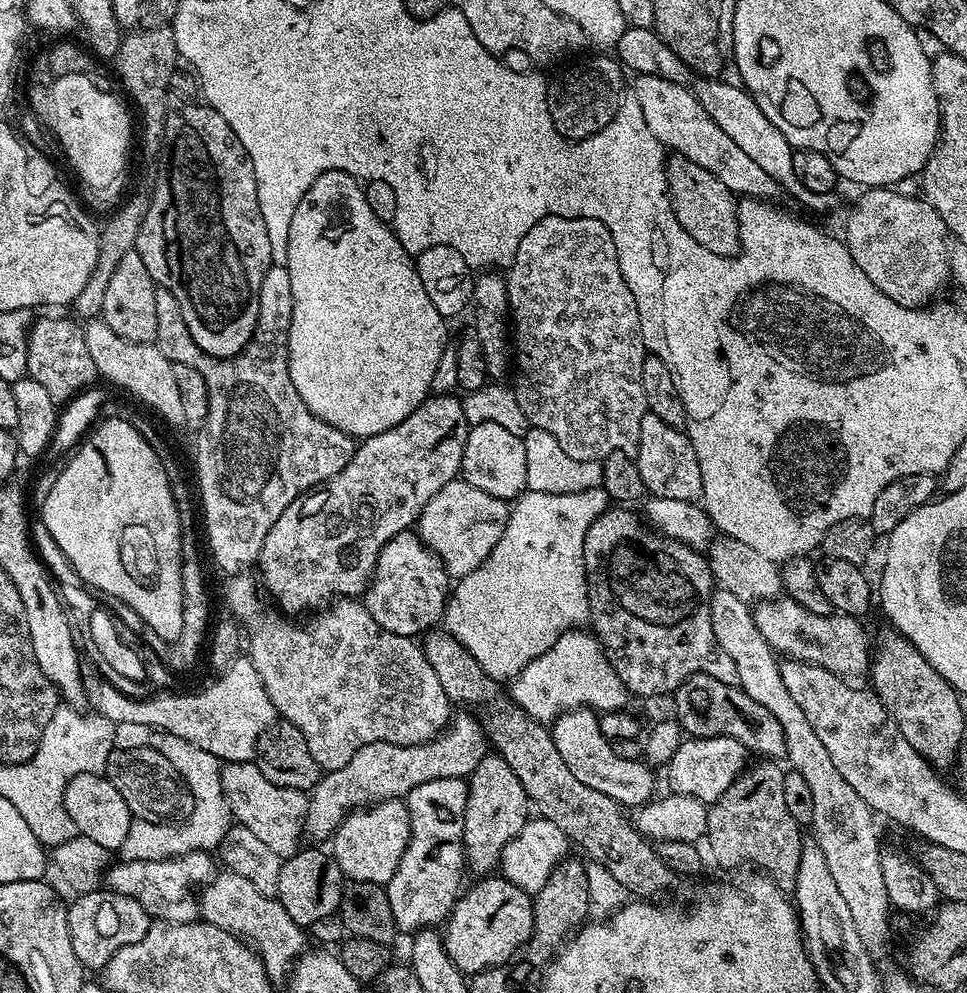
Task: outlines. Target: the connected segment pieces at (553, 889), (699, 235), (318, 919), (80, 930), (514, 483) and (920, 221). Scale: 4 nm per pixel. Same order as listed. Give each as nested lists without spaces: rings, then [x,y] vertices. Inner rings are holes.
[[[565,858],[550,874],[546,886],[535,893],[532,901],[532,939],[526,953],[536,964],[547,965],[566,941],[589,919],[592,908],[585,861]]]
[[[672,154],[667,157],[664,173],[668,179],[668,190],[672,198],[672,209],[686,234],[698,242],[710,254],[734,256],[740,251],[740,223],[738,222],[738,200],[714,174],[704,170],[686,157]]]
[[[320,846],[301,847],[294,855],[287,857],[278,870],[278,890],[275,899],[294,918],[297,929],[304,930],[311,924],[320,924],[327,916],[335,917],[340,911],[340,899],[346,883],[344,871],[338,866],[331,851]]]
[[[123,890],[117,892],[84,892],[76,901],[68,904],[70,946],[74,946],[74,958],[86,970],[103,970],[106,962],[118,954],[124,946],[141,941],[154,920],[134,898]]]
[[[494,422],[473,424],[468,430],[468,441],[460,467],[462,479],[486,494],[497,496],[505,502],[515,501],[526,488],[526,450],[521,437],[510,434]]]
[[[872,186],[856,200],[856,205],[848,212],[848,221],[844,224],[842,239],[847,244],[854,262],[862,266],[866,278],[894,302],[907,308],[923,308],[931,305],[936,296],[949,283],[948,241],[950,233],[942,222],[938,210],[927,200],[916,196],[903,196],[892,186]]]

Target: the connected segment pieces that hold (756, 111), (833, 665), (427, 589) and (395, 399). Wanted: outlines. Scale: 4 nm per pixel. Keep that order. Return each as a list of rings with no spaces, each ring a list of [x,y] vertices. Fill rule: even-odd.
[[[695,77],[690,85],[694,98],[702,104],[710,118],[718,124],[719,129],[723,131],[755,163],[762,166],[774,178],[777,186],[784,192],[788,191],[794,199],[800,204],[805,204],[812,212],[832,212],[839,206],[839,195],[836,192],[828,192],[825,196],[814,194],[814,190],[809,190],[798,179],[798,174],[794,174],[794,149],[790,142],[762,114],[758,102],[754,102],[752,95],[748,93],[747,88],[739,83],[727,84],[724,78],[703,78]]]
[[[777,598],[760,602],[752,608],[752,617],[773,652],[790,660],[801,660],[807,664],[817,664],[819,668],[830,670],[836,676],[856,678],[867,677],[874,655],[870,643],[870,632],[863,628],[855,616],[833,614],[823,616],[812,614],[798,602],[787,598]]]
[[[415,531],[400,532],[378,554],[378,562],[372,571],[372,580],[362,602],[370,610],[374,622],[390,634],[419,637],[445,619],[450,595],[450,577],[430,549],[420,541]]]
[[[330,169],[319,176],[302,194],[302,202],[294,210],[294,218],[290,218],[290,238],[288,239],[288,263],[290,274],[290,290],[294,294],[294,314],[290,318],[290,338],[288,339],[288,369],[294,382],[294,390],[302,398],[302,402],[314,415],[330,426],[347,432],[353,438],[373,436],[382,430],[390,430],[390,426],[398,426],[402,418],[406,418],[429,395],[428,387],[436,376],[436,367],[444,356],[444,326],[446,319],[434,310],[429,295],[418,276],[415,259],[398,242],[395,231],[383,224],[376,217],[374,210],[366,203],[366,194],[361,181],[355,176]]]

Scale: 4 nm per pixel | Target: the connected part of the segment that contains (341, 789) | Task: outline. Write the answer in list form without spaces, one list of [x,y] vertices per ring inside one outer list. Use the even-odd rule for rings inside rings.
[[[464,710],[457,711],[446,731],[425,744],[398,746],[390,742],[370,742],[359,748],[354,758],[346,762],[346,766],[333,772],[325,771],[308,796],[304,836],[312,839],[309,840],[312,842],[327,841],[349,812],[363,810],[383,800],[407,798],[414,786],[422,786],[422,782],[434,782],[434,778],[471,776],[478,762],[482,762],[482,758],[490,752],[484,725],[472,716],[475,715]]]

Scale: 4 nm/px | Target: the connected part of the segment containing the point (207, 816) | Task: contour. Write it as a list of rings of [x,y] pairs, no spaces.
[[[142,722],[117,724],[114,730],[114,742],[116,747],[122,750],[142,750],[143,748],[158,750],[158,754],[162,754],[169,760],[170,766],[174,766],[174,770],[178,770],[178,774],[184,780],[184,785],[188,787],[194,798],[194,806],[189,818],[192,820],[227,820],[230,824],[233,823],[234,817],[220,781],[222,762],[214,754],[206,754],[206,750],[198,750],[198,746],[194,746],[174,734],[164,732],[160,728],[142,726]]]

